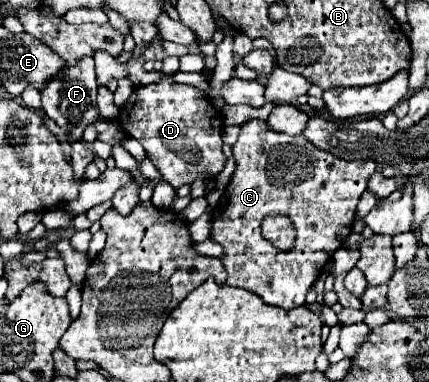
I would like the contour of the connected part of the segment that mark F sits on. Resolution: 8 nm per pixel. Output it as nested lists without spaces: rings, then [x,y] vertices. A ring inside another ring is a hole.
[[[81,58],[75,66],[65,66],[59,78],[51,78],[51,82],[47,82],[47,86],[43,86],[41,90],[41,108],[63,130],[73,130],[75,126],[85,128],[93,124],[99,118],[97,76],[95,76],[93,58]]]

